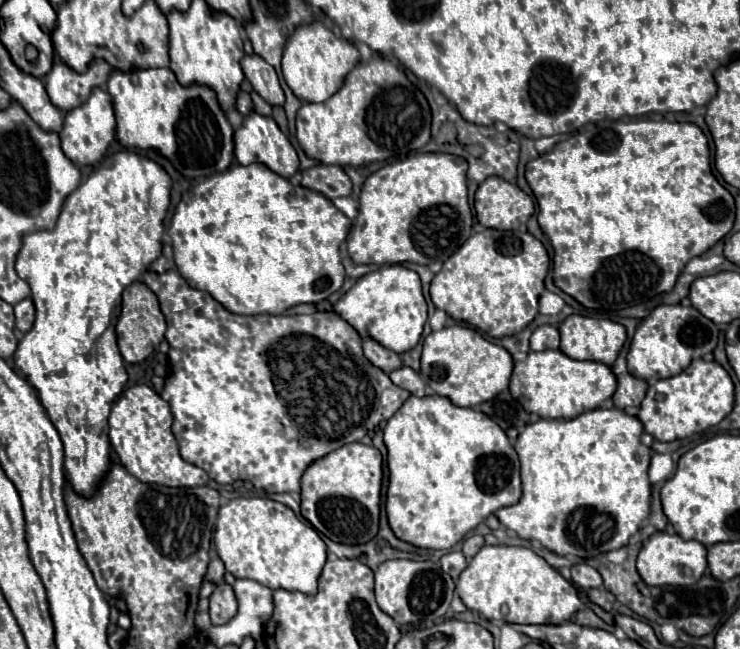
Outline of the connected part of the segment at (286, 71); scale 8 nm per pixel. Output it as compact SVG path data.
M313 21L309 25L297 27L293 37L289 37L289 41L285 43L281 69L285 83L297 99L301 99L303 103L321 103L339 91L345 75L357 63L359 51L351 41L335 37L333 31L329 31L321 21Z

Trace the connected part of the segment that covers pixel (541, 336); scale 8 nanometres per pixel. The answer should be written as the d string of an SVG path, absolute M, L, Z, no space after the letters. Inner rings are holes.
M541 325L531 335L531 349L545 351L545 349L559 349L559 331L553 325Z

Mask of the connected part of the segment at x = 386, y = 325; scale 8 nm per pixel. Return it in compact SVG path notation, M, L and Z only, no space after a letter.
M385 265L377 271L363 275L333 307L333 311L343 317L361 339L375 339L385 349L395 353L405 353L413 349L423 333L427 321L427 303L421 293L419 275L403 265Z

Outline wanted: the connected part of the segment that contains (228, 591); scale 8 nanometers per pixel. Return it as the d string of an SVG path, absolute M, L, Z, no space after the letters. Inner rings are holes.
M221 585L209 598L209 615L213 625L222 625L237 613L237 599L229 585Z

